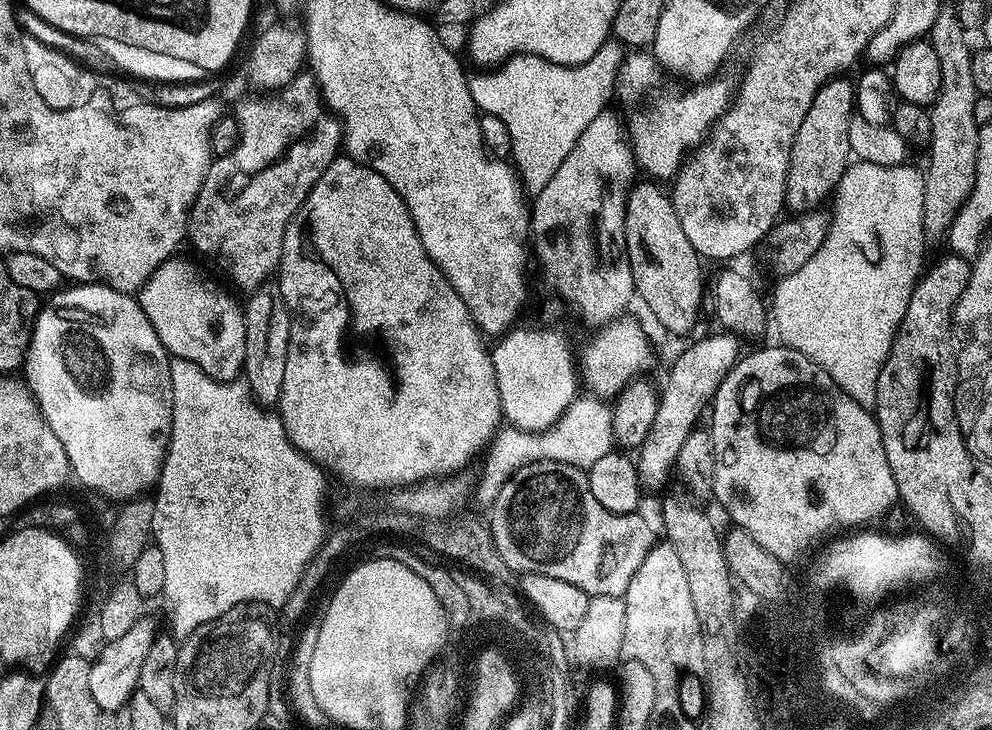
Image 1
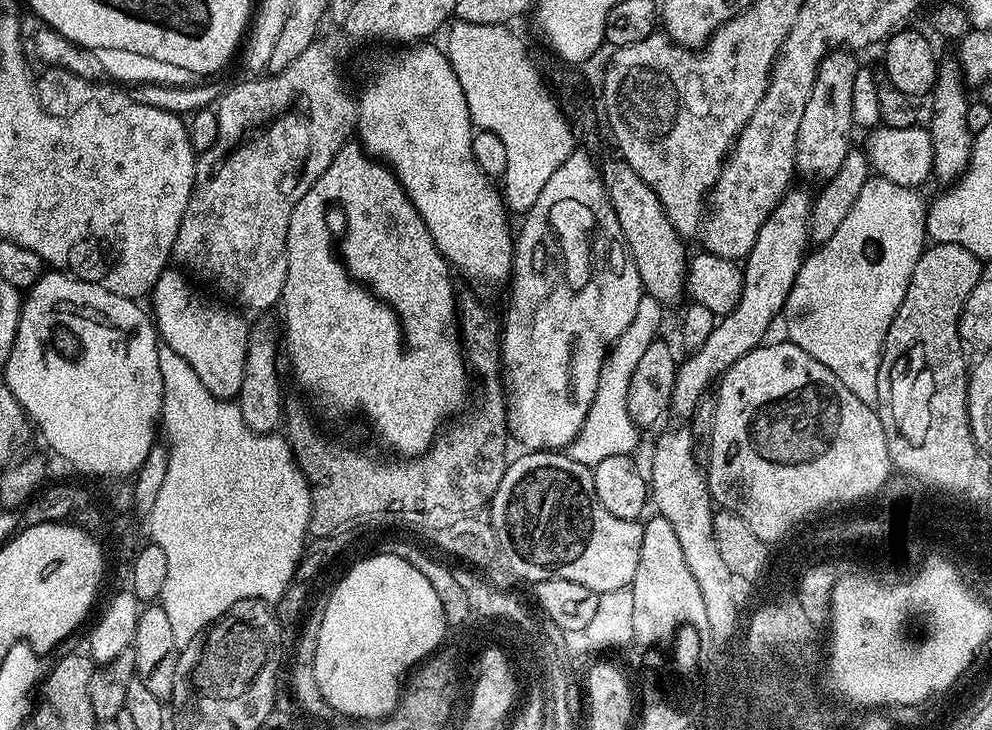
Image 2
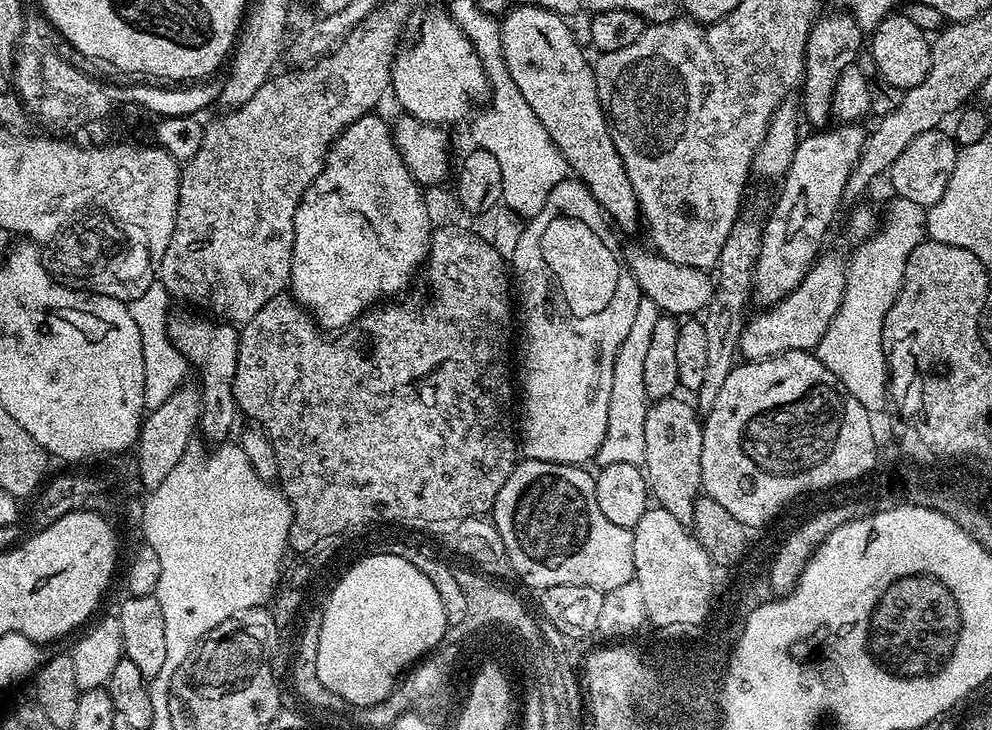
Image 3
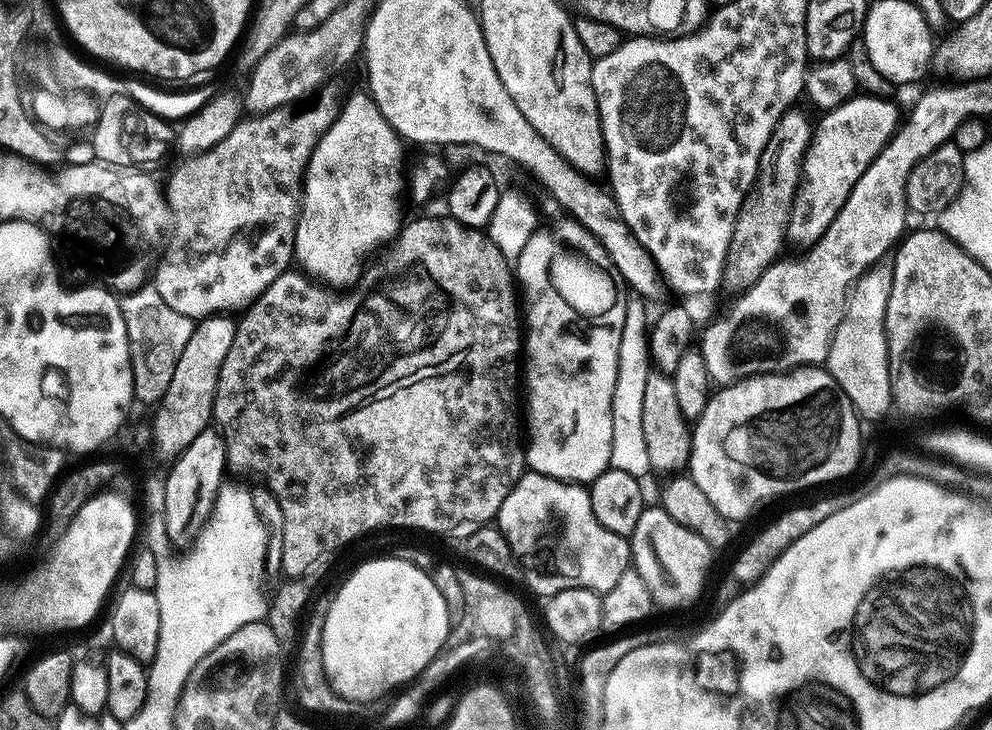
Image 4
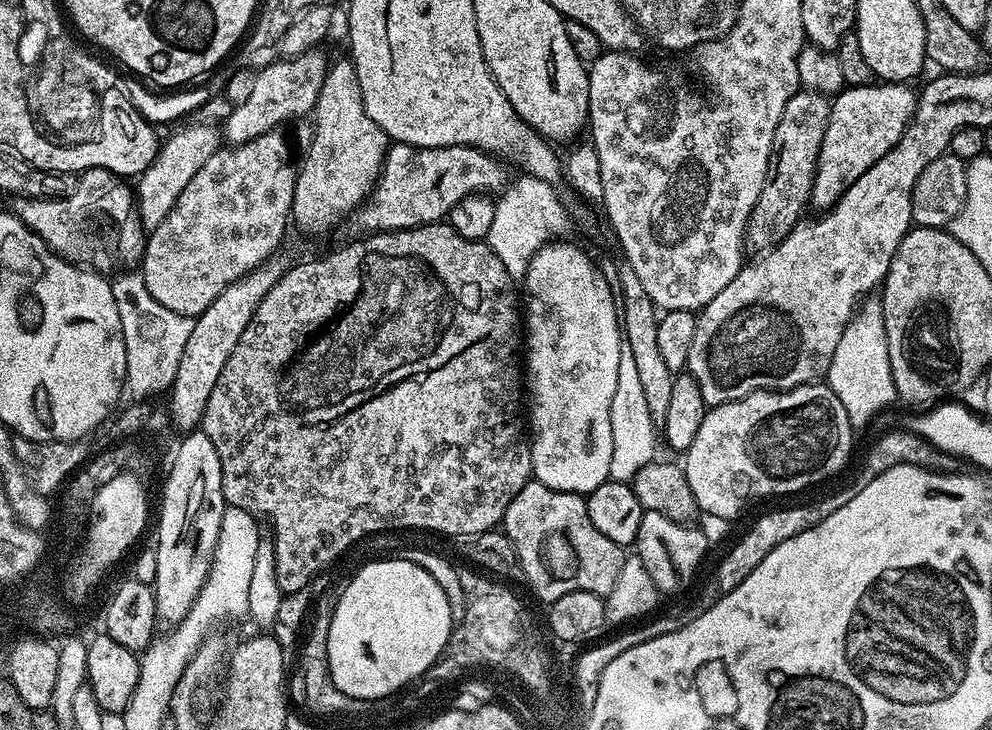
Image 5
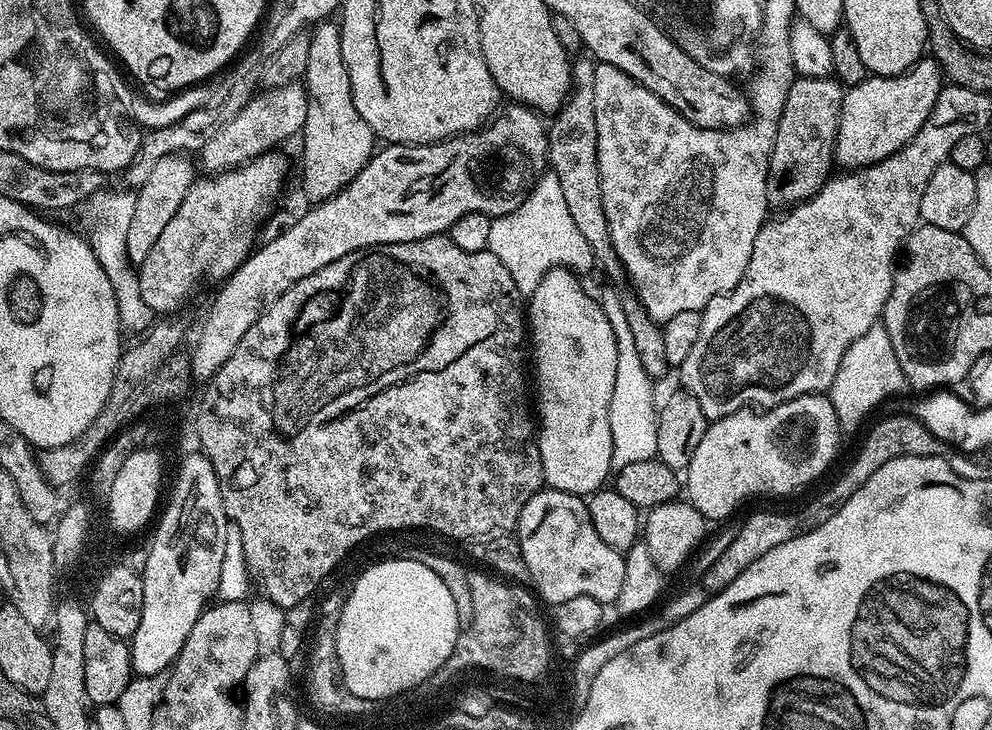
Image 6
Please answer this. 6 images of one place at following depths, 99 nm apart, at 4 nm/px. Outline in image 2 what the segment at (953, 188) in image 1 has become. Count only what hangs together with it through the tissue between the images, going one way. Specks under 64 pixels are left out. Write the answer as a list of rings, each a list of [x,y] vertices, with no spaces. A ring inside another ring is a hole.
[[[955,59],[939,65],[936,74],[936,87],[930,93],[930,100],[936,105],[932,108],[932,121],[926,124],[928,133],[932,136],[934,146],[934,176],[940,179],[944,186],[951,185],[964,175],[972,157],[972,141],[974,139],[970,126],[966,126],[967,110],[970,96],[967,96],[964,77]]]

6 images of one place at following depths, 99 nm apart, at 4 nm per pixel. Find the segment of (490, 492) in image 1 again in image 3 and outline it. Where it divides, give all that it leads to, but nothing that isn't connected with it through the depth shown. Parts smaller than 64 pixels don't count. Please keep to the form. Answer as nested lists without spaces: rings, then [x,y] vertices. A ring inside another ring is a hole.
[[[642,298],[638,302],[638,314],[634,314],[634,326],[626,334],[626,342],[616,352],[614,362],[614,386],[610,394],[610,410],[606,422],[606,434],[602,446],[596,451],[594,460],[597,465],[626,462],[637,466],[643,465],[646,454],[646,414],[649,399],[646,386],[642,383],[642,362],[646,359],[646,350],[650,347],[650,333],[654,330],[661,311],[654,301]]]

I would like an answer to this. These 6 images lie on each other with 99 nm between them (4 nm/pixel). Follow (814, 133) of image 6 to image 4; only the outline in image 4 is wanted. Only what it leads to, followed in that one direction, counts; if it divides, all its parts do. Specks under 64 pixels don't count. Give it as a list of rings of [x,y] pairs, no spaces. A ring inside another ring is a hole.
[[[796,111],[785,112],[784,117],[774,126],[774,130],[770,134],[770,142],[766,142],[766,150],[760,159],[760,173],[756,175],[755,184],[738,210],[738,218],[734,222],[734,234],[730,234],[730,246],[726,254],[722,281],[723,287],[725,289],[728,287],[730,291],[734,292],[733,294],[741,294],[747,291],[750,286],[754,286],[754,282],[758,282],[760,275],[769,266],[777,263],[778,256],[776,254],[779,252],[780,246],[785,245],[784,223],[788,221],[788,210],[796,192],[796,183],[800,178],[800,166],[803,163],[804,152],[808,148],[808,143],[812,140],[813,130],[810,120],[808,124],[807,118]]]

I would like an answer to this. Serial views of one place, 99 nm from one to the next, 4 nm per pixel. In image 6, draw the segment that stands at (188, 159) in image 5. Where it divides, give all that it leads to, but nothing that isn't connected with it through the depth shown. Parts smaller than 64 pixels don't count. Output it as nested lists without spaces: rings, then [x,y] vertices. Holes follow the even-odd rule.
[[[173,154],[163,157],[147,169],[148,177],[140,189],[135,189],[134,218],[130,218],[130,231],[126,233],[126,254],[129,265],[139,266],[150,254],[154,242],[158,242],[162,230],[166,230],[170,218],[178,214],[178,206],[182,206],[182,198],[186,198],[186,190],[190,190],[193,180],[197,177],[197,169],[184,154]]]

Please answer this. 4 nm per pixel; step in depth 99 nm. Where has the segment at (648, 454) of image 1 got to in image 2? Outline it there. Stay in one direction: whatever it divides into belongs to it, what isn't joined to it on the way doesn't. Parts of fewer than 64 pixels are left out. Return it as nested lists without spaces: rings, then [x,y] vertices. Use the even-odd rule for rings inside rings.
[[[793,187],[784,193],[780,204],[766,218],[754,246],[742,261],[744,285],[740,301],[729,316],[719,317],[706,342],[691,351],[686,360],[679,361],[674,378],[674,394],[671,411],[684,418],[691,417],[692,411],[701,400],[709,395],[708,387],[715,385],[738,358],[765,343],[768,327],[776,320],[776,315],[785,311],[788,295],[794,286],[794,278],[804,265],[804,257],[810,248],[808,223],[812,217],[813,197],[802,189]]]

